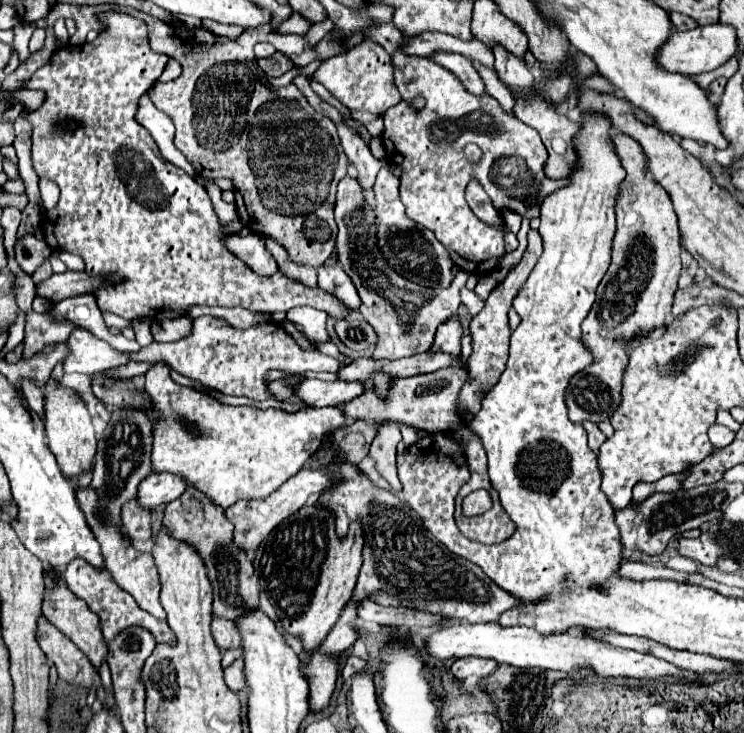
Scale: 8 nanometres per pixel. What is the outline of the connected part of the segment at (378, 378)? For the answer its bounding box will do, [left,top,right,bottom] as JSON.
[373,372,391,396]

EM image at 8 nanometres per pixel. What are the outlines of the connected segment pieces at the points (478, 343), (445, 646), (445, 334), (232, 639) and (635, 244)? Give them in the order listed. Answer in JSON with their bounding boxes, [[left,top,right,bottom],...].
[[461,230,543,422],[425,622,695,680],[431,316,463,356],[211,616,241,652],[567,132,681,424]]

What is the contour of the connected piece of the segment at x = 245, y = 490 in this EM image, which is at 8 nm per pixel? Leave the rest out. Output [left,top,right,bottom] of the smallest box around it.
[145,362,347,508]

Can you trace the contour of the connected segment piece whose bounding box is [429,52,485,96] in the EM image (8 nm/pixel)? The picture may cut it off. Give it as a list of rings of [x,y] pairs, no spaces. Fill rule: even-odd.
[[[437,52],[437,56],[429,56],[433,62],[437,62],[439,66],[451,70],[461,82],[463,86],[471,92],[471,94],[485,94],[485,84],[481,80],[481,76],[477,74],[477,70],[471,66],[471,62],[455,52]]]

